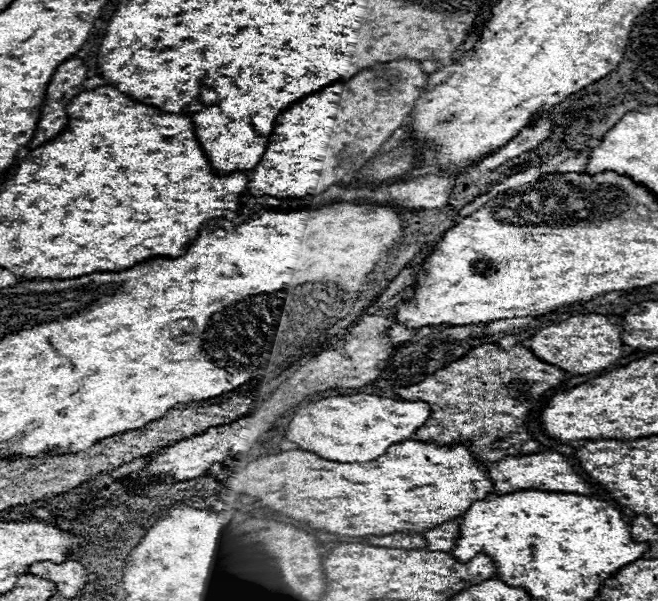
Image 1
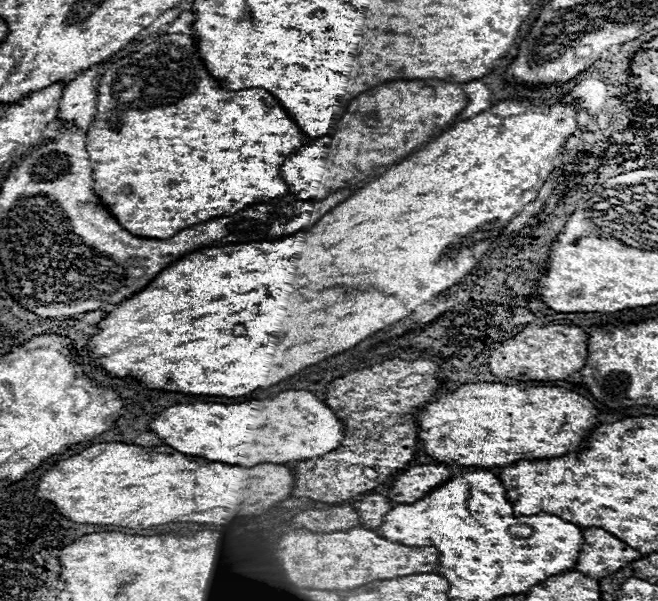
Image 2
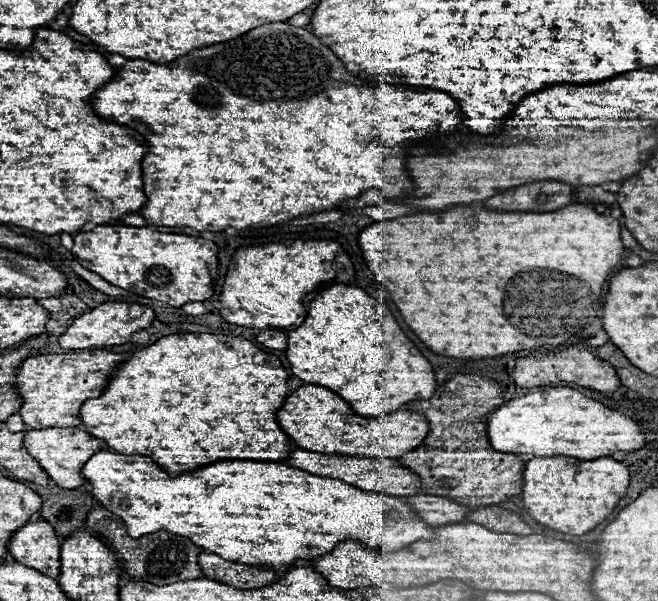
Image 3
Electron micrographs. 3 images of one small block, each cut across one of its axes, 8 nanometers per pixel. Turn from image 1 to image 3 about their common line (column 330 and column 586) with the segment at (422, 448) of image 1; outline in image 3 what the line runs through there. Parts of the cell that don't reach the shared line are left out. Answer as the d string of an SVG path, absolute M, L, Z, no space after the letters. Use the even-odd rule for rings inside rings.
M568 456L532 458L524 468L524 506L530 518L564 534L582 536L602 524L626 494L630 472L614 458L576 460Z

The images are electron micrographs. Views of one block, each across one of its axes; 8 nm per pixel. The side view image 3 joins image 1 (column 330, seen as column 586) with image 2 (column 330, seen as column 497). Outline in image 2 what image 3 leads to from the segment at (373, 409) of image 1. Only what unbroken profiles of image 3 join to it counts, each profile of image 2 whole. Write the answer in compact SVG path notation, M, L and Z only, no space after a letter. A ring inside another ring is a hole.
M288 390L274 398L248 400L240 404L176 404L156 416L148 428L160 436L166 446L186 456L200 456L210 462L244 468L310 460L336 450L344 438L336 414L306 390Z

